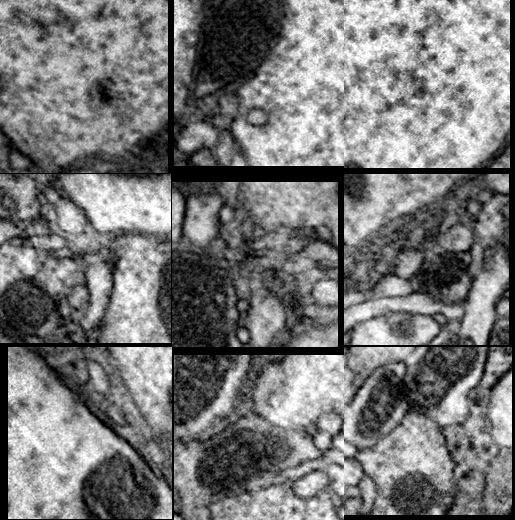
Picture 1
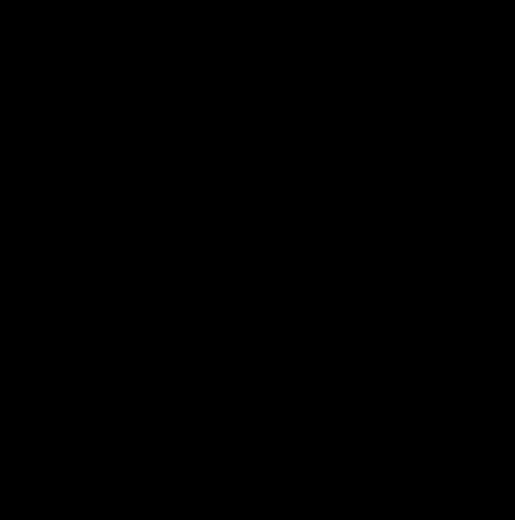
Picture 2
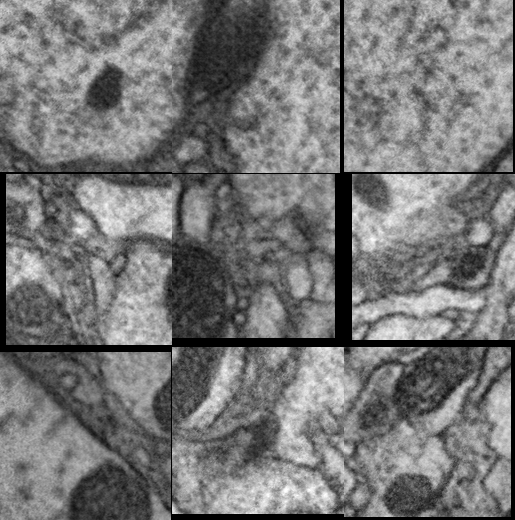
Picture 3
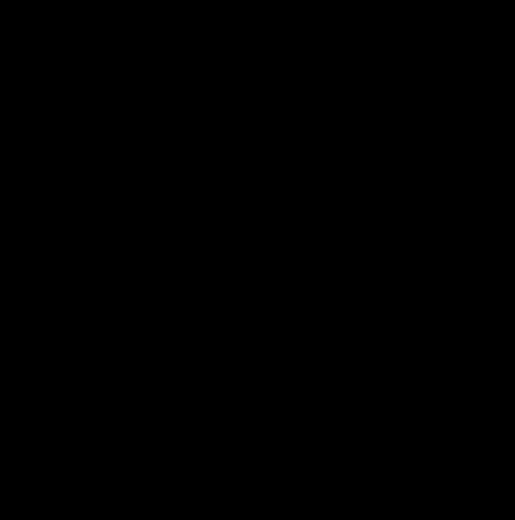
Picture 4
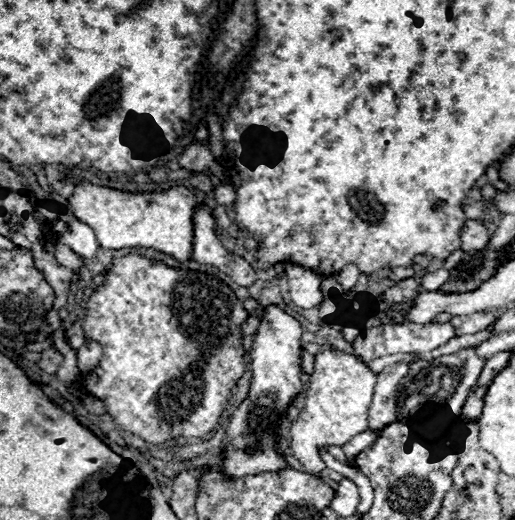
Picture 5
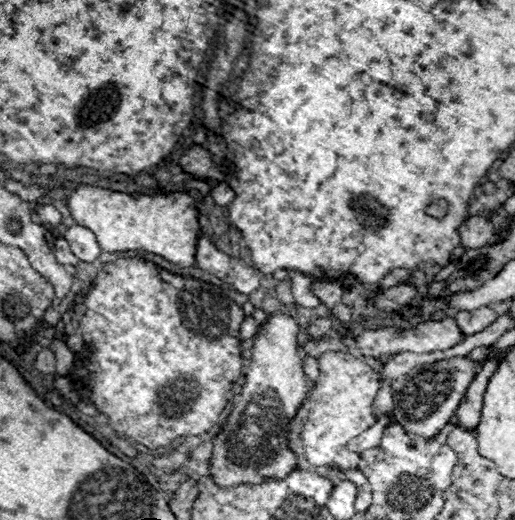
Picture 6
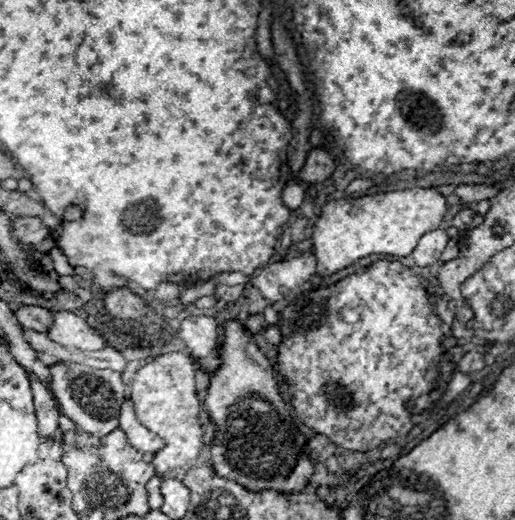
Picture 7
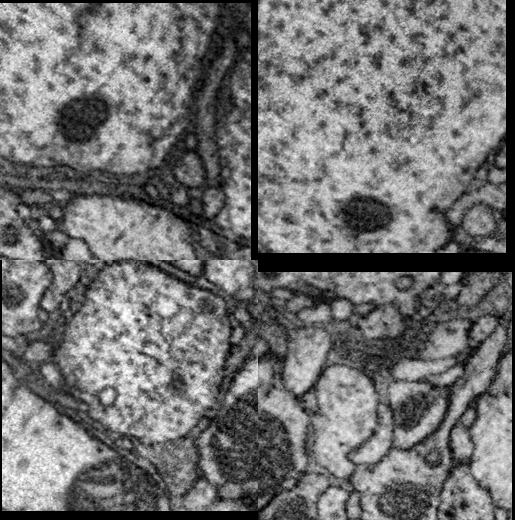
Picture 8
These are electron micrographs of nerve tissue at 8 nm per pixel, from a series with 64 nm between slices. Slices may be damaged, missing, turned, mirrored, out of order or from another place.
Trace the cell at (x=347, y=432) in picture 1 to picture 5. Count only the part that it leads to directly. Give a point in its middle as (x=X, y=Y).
(x=382, y=412)

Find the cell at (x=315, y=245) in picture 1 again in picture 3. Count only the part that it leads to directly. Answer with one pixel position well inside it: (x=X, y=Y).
(x=329, y=243)

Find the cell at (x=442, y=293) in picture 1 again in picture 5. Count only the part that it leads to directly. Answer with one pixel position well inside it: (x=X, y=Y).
(x=476, y=268)

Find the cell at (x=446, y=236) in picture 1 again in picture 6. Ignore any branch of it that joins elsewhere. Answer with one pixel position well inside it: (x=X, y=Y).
(x=477, y=232)

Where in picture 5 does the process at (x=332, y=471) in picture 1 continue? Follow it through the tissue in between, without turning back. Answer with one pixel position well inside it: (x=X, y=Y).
(x=345, y=504)

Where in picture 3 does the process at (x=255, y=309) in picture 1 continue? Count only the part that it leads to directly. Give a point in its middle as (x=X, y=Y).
(x=267, y=317)

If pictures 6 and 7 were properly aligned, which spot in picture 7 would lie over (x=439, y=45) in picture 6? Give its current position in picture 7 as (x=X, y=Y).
(x=75, y=45)

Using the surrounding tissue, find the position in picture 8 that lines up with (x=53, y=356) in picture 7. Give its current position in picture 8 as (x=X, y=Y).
(x=457, y=368)

